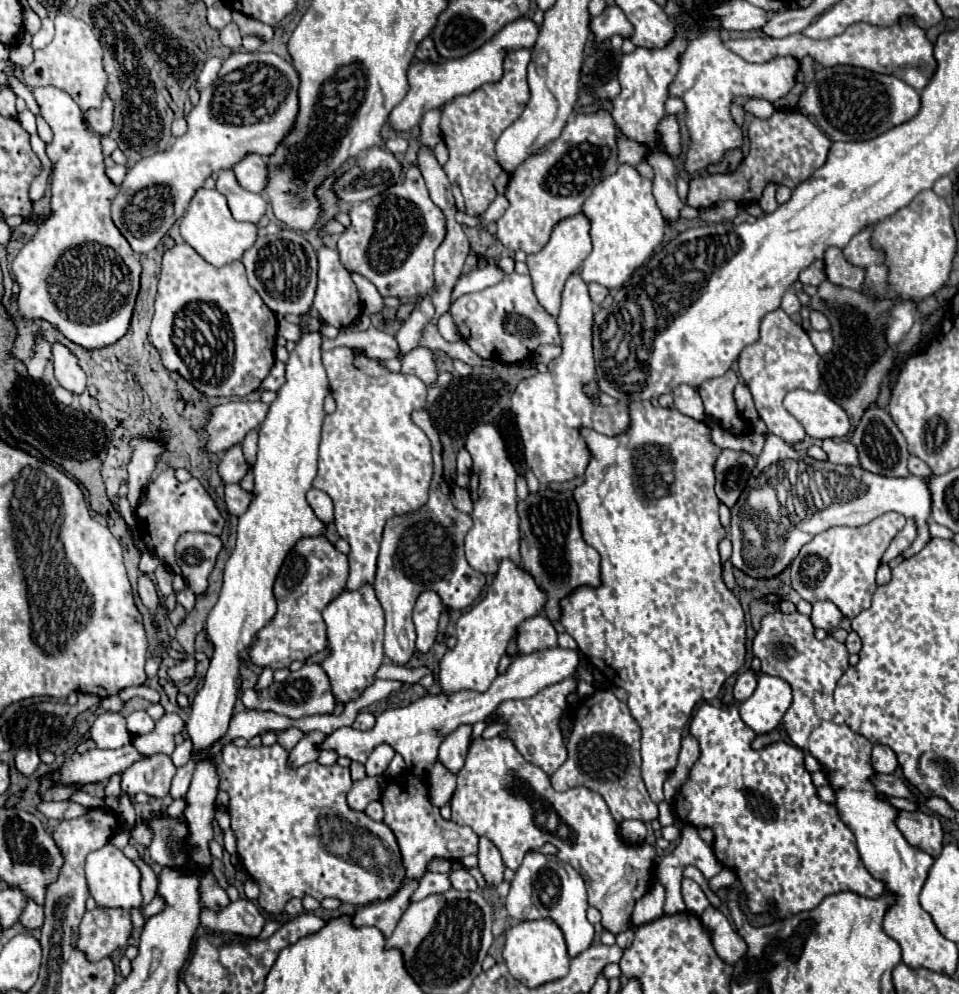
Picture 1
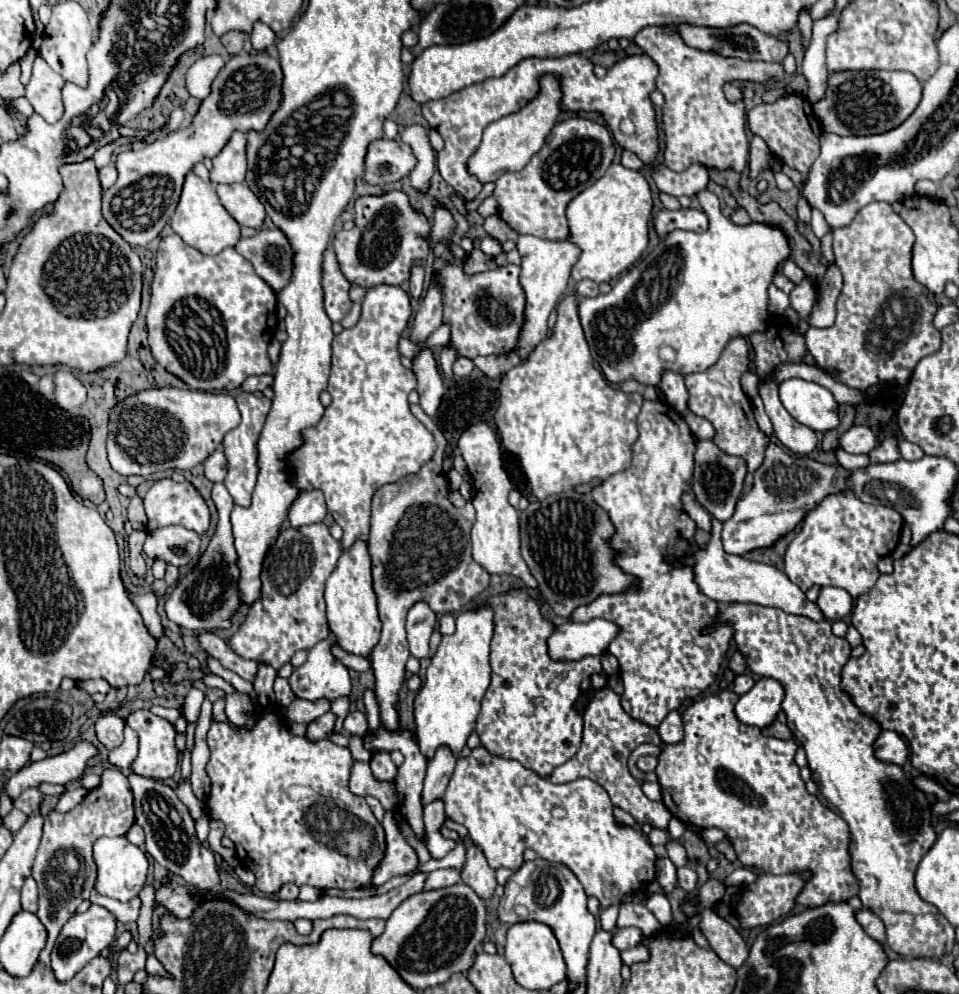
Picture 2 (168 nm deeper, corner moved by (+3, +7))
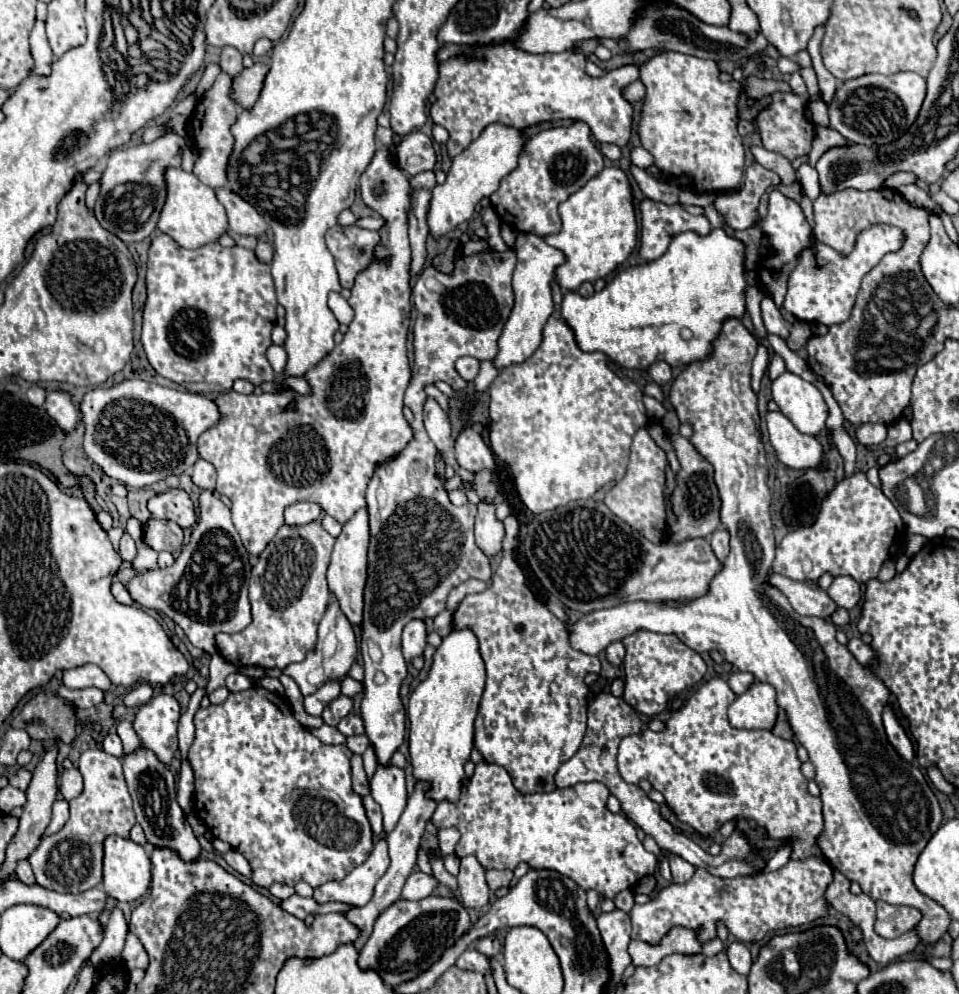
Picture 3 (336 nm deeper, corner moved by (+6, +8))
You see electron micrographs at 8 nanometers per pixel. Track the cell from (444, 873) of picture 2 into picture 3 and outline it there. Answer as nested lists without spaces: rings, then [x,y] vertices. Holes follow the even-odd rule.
[[[416,870],[408,876],[400,898],[404,898],[404,900],[422,900],[422,898],[430,896],[436,886],[438,886],[438,882],[436,882],[434,876],[428,876],[428,874]]]

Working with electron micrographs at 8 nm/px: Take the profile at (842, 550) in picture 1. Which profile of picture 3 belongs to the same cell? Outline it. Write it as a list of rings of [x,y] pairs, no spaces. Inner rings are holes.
[[[856,472],[828,492],[812,526],[798,528],[782,538],[772,570],[800,582],[816,582],[822,574],[830,572],[832,576],[848,574],[860,584],[866,584],[878,576],[886,560],[896,556],[896,532],[900,546],[906,540],[906,526],[902,518],[898,518],[896,506],[880,488],[868,482],[864,472]]]

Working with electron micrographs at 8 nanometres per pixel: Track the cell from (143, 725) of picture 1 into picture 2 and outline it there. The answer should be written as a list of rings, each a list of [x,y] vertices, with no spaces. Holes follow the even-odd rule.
[[[147,709],[133,711],[127,717],[127,725],[139,735],[139,755],[133,761],[131,771],[157,781],[173,777],[179,761],[173,725]]]

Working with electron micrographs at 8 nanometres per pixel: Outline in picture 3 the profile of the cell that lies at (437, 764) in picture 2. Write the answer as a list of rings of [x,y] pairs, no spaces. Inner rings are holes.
[[[416,784],[414,792],[410,794],[408,798],[408,804],[406,804],[406,810],[404,814],[400,816],[400,822],[396,824],[396,828],[386,836],[386,842],[388,842],[388,854],[390,854],[390,866],[386,870],[386,874],[376,882],[376,888],[374,888],[374,896],[372,900],[362,906],[362,908],[350,908],[344,912],[344,916],[354,922],[354,926],[358,926],[362,930],[362,938],[358,938],[354,942],[356,950],[360,950],[366,940],[370,938],[372,934],[372,926],[376,922],[376,918],[380,916],[382,910],[386,910],[390,904],[394,904],[398,898],[400,898],[400,892],[402,892],[402,886],[406,882],[406,878],[412,874],[414,866],[416,866],[416,856],[418,856],[418,846],[420,846],[420,838],[424,834],[424,826],[426,822],[432,818],[434,810],[436,810],[436,802],[434,800],[426,800],[424,798],[424,792],[426,792],[426,784]]]

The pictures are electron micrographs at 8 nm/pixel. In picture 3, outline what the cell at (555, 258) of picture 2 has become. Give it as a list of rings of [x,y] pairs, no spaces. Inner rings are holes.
[[[520,232],[516,238],[516,244],[514,244],[514,252],[518,256],[518,264],[516,264],[514,278],[512,278],[516,302],[514,302],[510,318],[504,324],[500,338],[498,338],[498,354],[494,358],[494,366],[498,370],[504,370],[506,366],[512,366],[512,364],[522,364],[540,346],[542,328],[544,328],[546,320],[550,318],[550,314],[554,312],[550,282],[554,278],[554,270],[564,262],[564,254],[560,250],[548,246],[536,234]]]

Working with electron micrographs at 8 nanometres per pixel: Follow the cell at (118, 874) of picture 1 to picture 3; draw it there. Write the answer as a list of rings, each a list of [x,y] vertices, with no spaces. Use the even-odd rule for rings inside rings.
[[[108,836],[104,842],[104,880],[102,880],[104,892],[116,898],[118,902],[134,902],[148,892],[150,880],[152,864],[146,850],[128,838]]]

